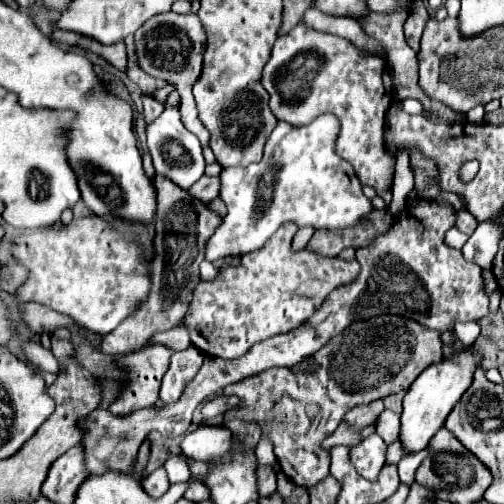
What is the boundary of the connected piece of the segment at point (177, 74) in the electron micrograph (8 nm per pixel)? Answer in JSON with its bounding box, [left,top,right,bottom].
[134,12,210,146]

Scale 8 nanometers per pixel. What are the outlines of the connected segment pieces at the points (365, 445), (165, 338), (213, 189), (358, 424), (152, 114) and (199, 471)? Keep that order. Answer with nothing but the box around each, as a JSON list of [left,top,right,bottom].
[[352,434,384,480],[148,325,190,352],[190,176,220,202],[344,400,384,430],[142,94,164,122],[186,458,211,479]]

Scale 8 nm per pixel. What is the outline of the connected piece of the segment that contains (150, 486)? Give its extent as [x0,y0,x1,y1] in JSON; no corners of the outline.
[140,468,170,498]

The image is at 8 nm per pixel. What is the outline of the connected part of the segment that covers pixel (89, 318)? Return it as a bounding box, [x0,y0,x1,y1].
[10,216,150,336]

